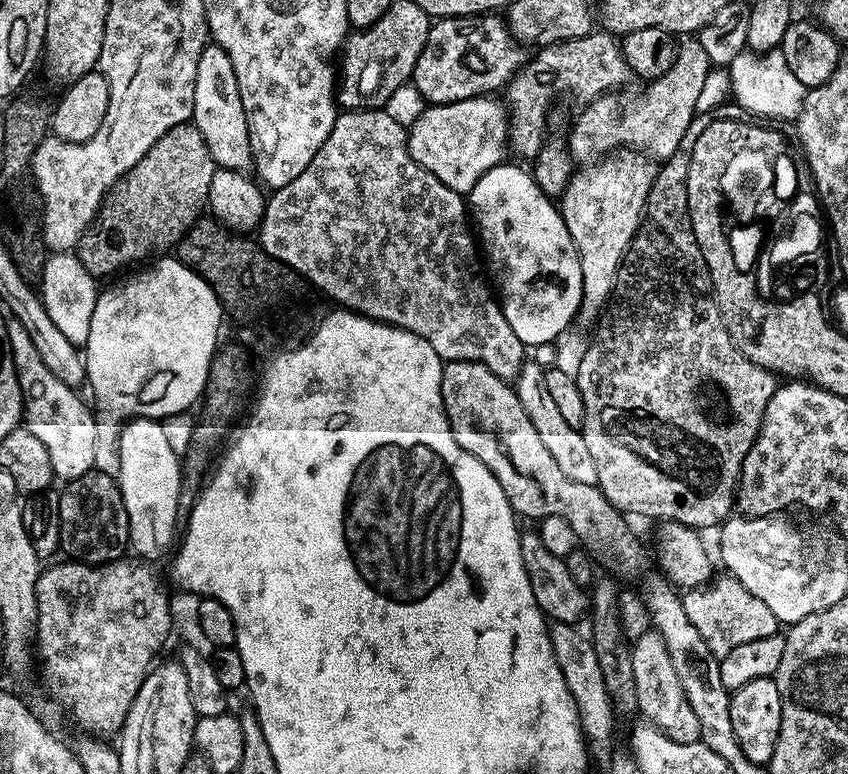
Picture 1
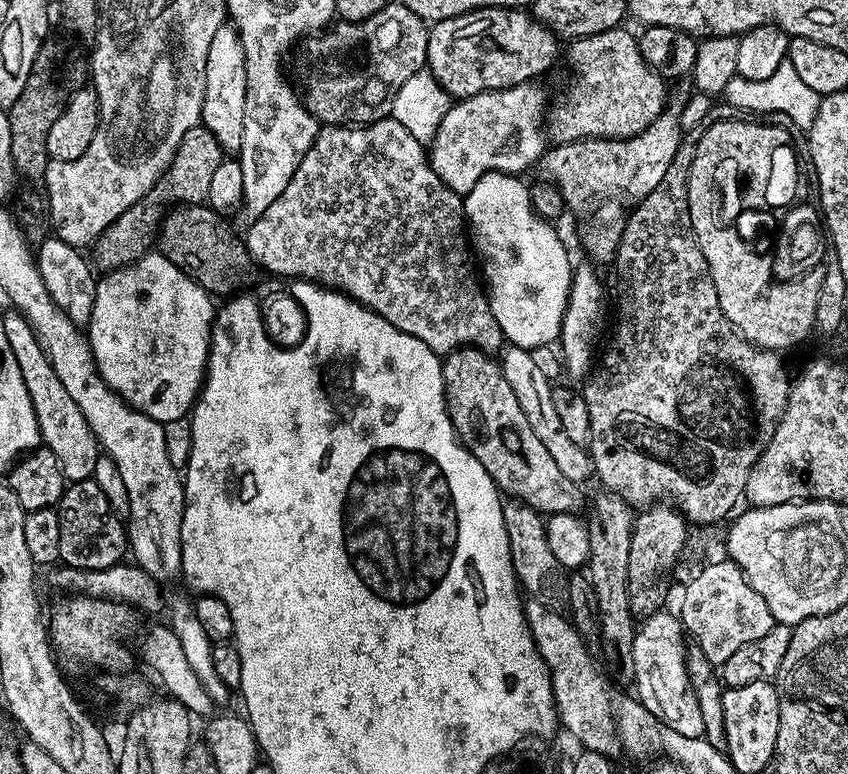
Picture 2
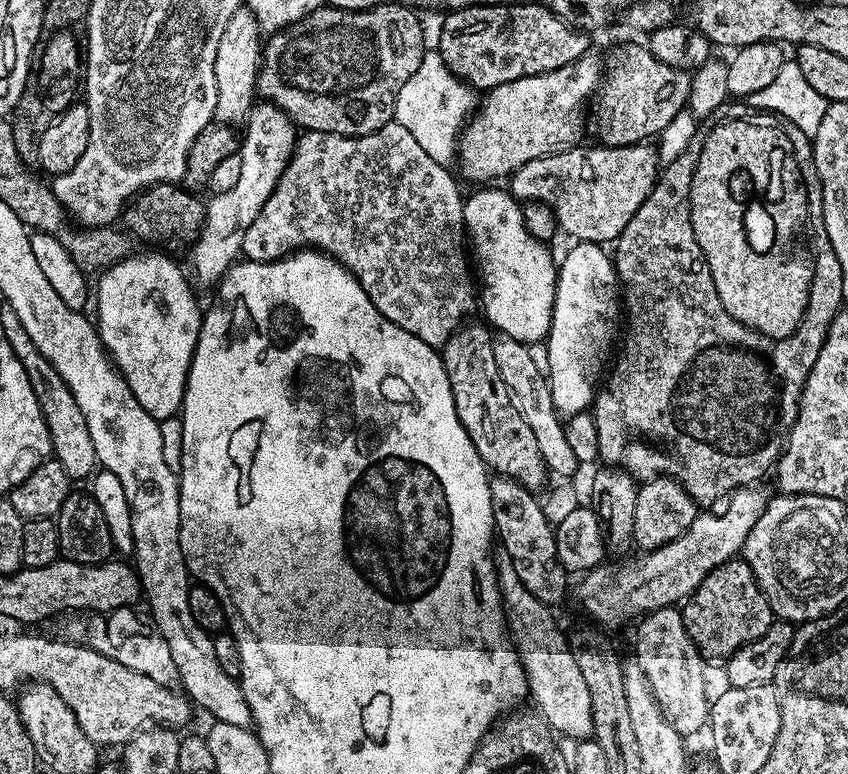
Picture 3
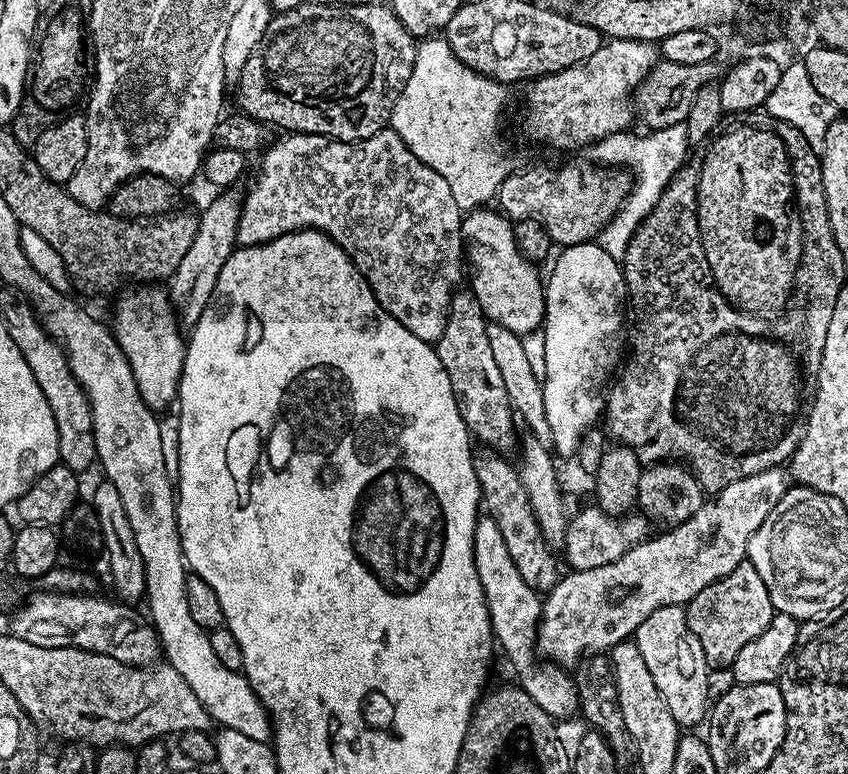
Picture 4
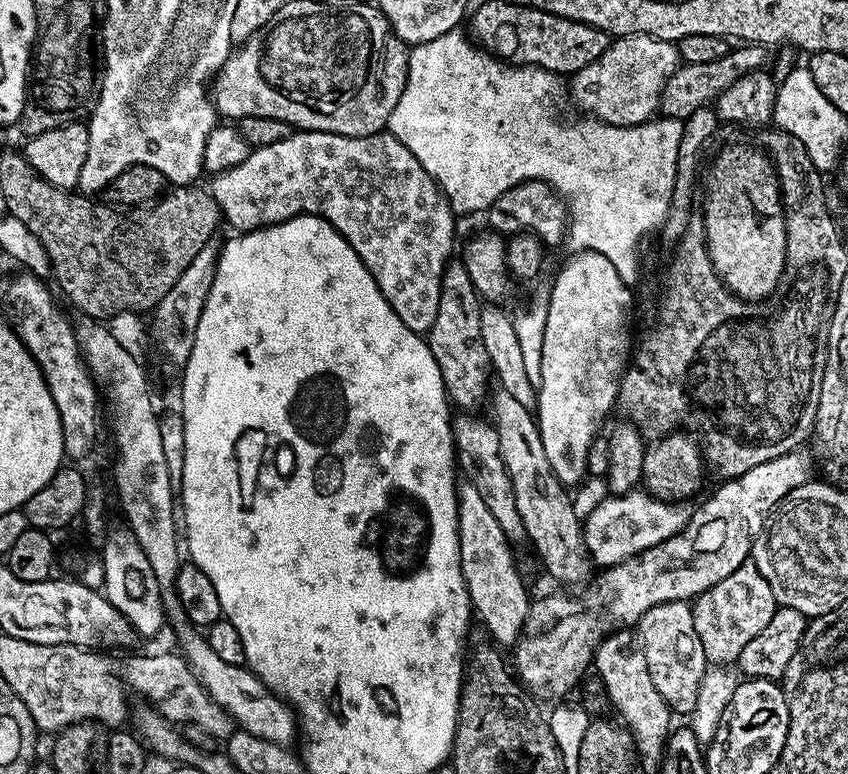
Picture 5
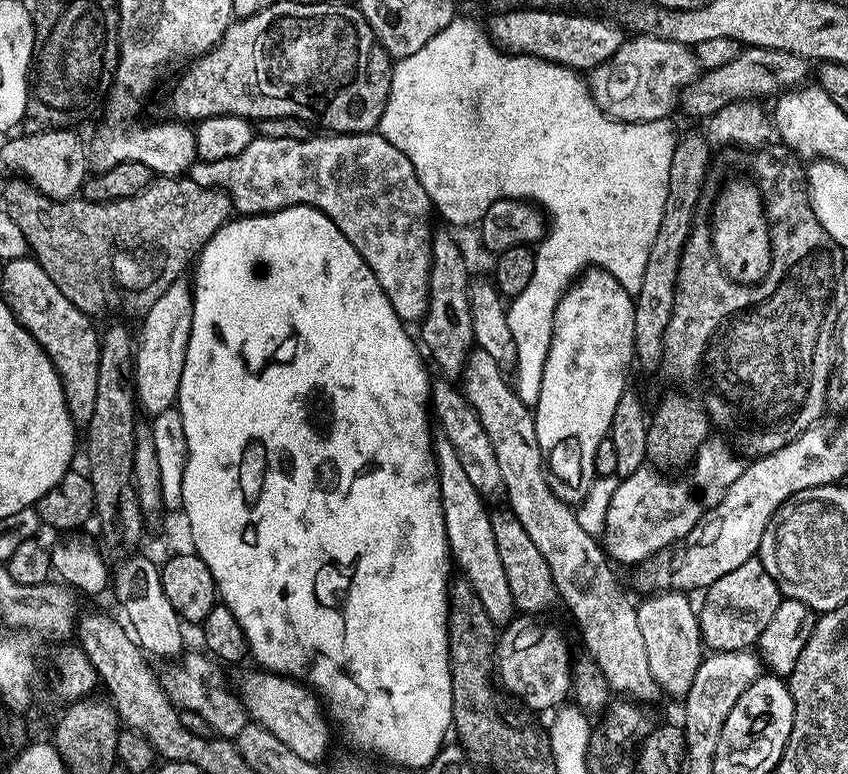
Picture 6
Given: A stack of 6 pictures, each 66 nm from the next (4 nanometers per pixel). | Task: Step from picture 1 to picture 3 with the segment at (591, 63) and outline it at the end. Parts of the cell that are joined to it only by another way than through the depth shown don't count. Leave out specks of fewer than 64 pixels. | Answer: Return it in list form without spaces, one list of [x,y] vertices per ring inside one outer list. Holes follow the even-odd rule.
[[[643,43],[624,44],[616,48],[606,60],[606,75],[598,89],[600,101],[596,104],[596,128],[605,145],[627,146],[642,144],[659,137],[678,118],[680,112],[688,108],[688,99],[692,94],[692,77],[682,70],[674,70],[674,66],[665,66],[658,62],[654,54]]]

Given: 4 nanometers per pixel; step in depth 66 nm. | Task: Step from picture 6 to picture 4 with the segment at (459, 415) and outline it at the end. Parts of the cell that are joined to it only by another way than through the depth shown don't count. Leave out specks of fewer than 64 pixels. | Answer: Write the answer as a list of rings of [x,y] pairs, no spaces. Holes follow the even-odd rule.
[[[487,446],[481,447],[473,455],[472,461],[483,507],[486,509],[486,514],[494,518],[494,522],[498,522],[498,530],[506,542],[506,550],[509,551],[510,558],[514,558],[514,566],[518,566],[518,574],[522,574],[526,586],[546,594],[560,581],[562,564],[560,568],[559,562],[556,561],[557,553],[552,545],[546,542],[538,526],[538,518],[534,518],[534,510],[530,506],[530,494],[526,494],[526,486],[522,486],[519,467],[513,461],[511,464],[505,455],[497,454]]]

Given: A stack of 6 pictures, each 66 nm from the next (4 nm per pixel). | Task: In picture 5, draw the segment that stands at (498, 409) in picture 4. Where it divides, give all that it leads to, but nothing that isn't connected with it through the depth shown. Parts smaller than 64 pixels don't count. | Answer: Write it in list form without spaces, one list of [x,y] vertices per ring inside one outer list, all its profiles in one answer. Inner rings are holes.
[[[452,262],[445,268],[442,274],[442,286],[440,287],[440,301],[438,302],[438,314],[434,318],[432,328],[426,333],[428,349],[434,354],[434,362],[438,362],[438,370],[442,370],[442,382],[448,392],[448,399],[457,409],[472,410],[480,399],[487,397],[490,392],[488,388],[488,376],[490,380],[490,368],[486,346],[482,342],[482,318],[480,309],[482,297],[477,292],[474,282],[470,282],[470,274],[464,269],[463,263]]]

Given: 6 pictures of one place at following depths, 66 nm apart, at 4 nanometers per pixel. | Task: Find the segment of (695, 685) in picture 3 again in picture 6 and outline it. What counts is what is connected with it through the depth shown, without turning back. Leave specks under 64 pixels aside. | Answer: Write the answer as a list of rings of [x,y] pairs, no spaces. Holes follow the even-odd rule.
[[[657,592],[639,601],[636,609],[638,627],[642,629],[642,638],[646,641],[646,658],[650,661],[650,674],[654,674],[656,684],[666,697],[683,698],[688,695],[694,682],[694,674],[698,674],[698,666],[706,655],[705,645],[700,639],[700,618],[694,604],[683,592]]]

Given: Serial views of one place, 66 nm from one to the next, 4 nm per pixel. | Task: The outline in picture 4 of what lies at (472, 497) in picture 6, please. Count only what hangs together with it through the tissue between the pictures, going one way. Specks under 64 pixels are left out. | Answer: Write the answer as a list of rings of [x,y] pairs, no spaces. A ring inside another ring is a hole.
[[[487,514],[481,515],[476,522],[474,566],[486,594],[495,643],[504,647],[504,652],[516,671],[515,679],[519,687],[524,688],[526,694],[530,694],[530,698],[534,698],[534,702],[538,702],[538,706],[546,710],[546,714],[554,718],[571,717],[580,707],[575,679],[569,673],[567,676],[564,673],[567,671],[561,665],[538,659],[536,629],[540,627],[541,593],[526,586],[522,574],[518,574],[518,566],[514,566],[514,558],[510,558],[510,553],[506,550],[506,542],[498,530],[498,522],[494,522],[494,518]]]

